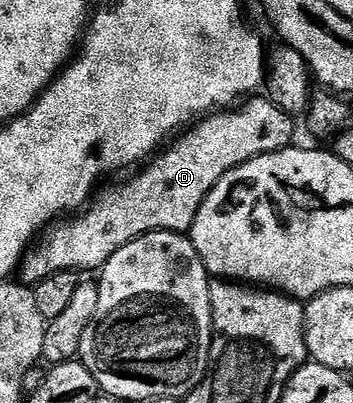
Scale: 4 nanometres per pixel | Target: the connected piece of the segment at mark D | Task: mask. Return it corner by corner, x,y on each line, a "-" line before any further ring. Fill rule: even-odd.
251,98
230,110
219,110
210,116
204,116
178,138
172,139
142,171
135,174
140,176
133,177
128,184
123,184
120,188
104,187
78,214
52,223
23,253
17,269
18,279
28,286
34,286
52,276
54,272
94,273
102,269
103,265
109,262
109,258
113,258
113,254
121,250
121,246
146,232
190,233
197,218
197,210
201,210
213,186
221,182
221,178
230,168
241,166
258,156
292,147
296,117
285,114
285,110
271,103
270,99
255,99
259,98

